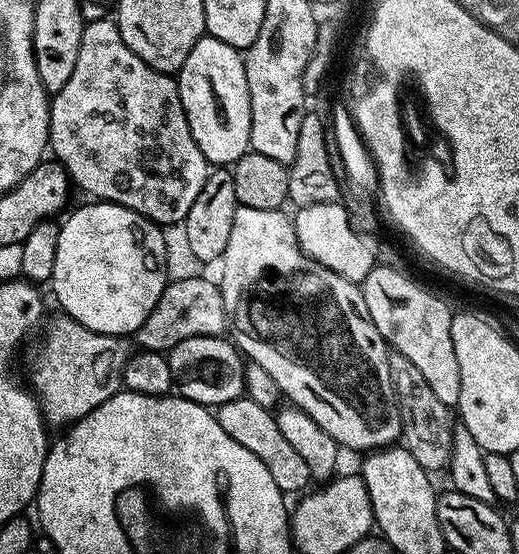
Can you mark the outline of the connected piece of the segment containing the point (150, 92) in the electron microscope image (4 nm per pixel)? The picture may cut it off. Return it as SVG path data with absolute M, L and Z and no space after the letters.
M110 18L92 21L82 29L76 67L64 82L64 90L53 93L50 100L48 148L75 189L83 188L95 201L124 206L159 226L185 221L212 171L204 154L200 154L200 146L196 146L196 138L192 138L192 130L188 130L177 79L145 64L127 46L117 23Z

